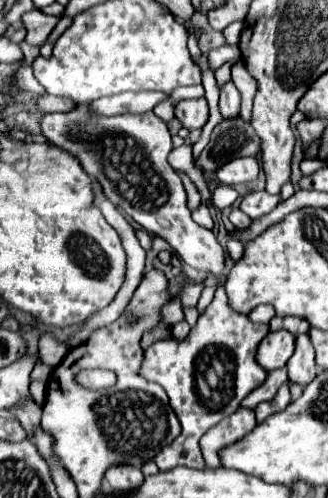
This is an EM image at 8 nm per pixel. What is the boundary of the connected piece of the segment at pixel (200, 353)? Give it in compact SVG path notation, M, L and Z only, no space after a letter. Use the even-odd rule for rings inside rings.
M219 287L211 305L199 315L197 325L189 331L187 339L177 341L175 337L167 337L161 341L155 341L143 351L143 363L139 369L139 375L159 383L167 395L171 409L175 411L179 423L181 423L181 435L163 447L155 455L155 463L161 471L173 469L173 467L191 467L191 469L203 469L203 455L199 449L199 439L205 435L207 429L217 425L221 419L229 417L237 411L239 403L263 381L267 379L267 371L255 361L257 347L261 339L269 333L267 323L253 323L247 315L239 315L233 311L233 307L227 303L225 289ZM199 361L219 361L221 365L221 391L211 389L209 397L203 397L197 383L197 367Z

